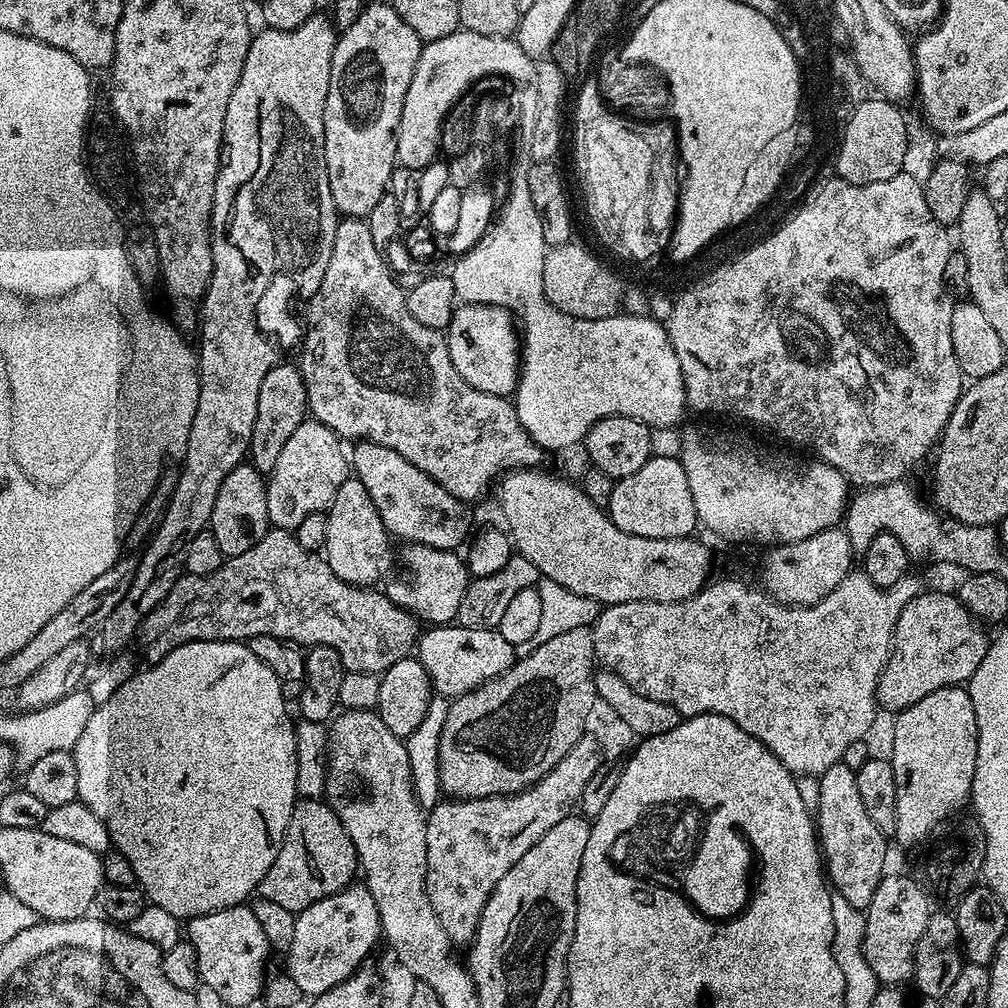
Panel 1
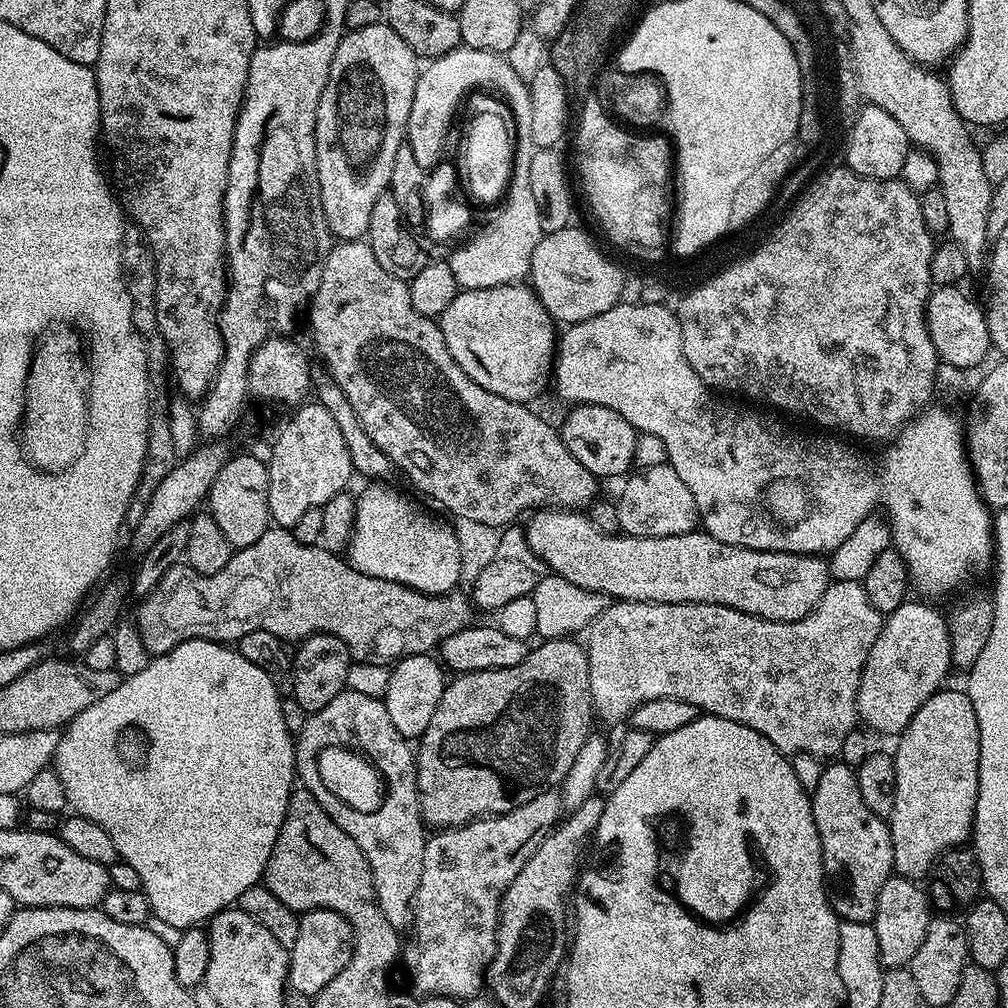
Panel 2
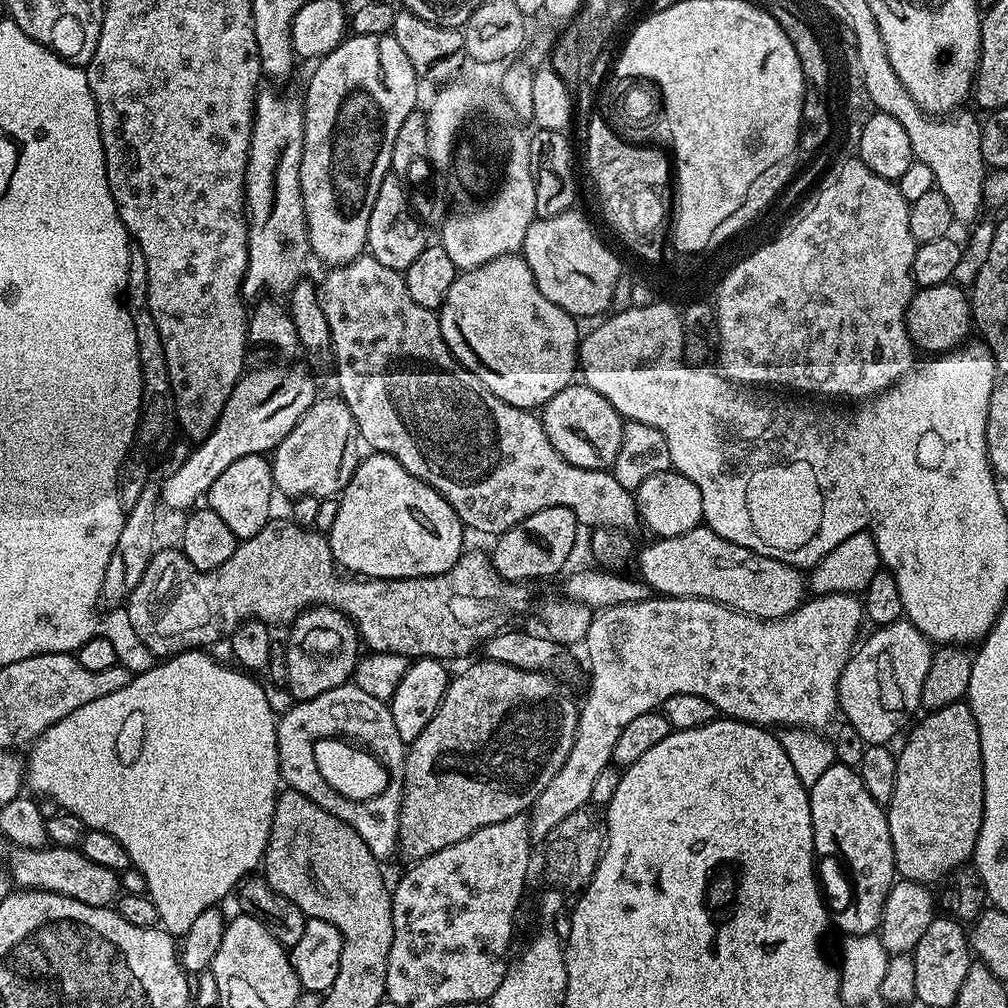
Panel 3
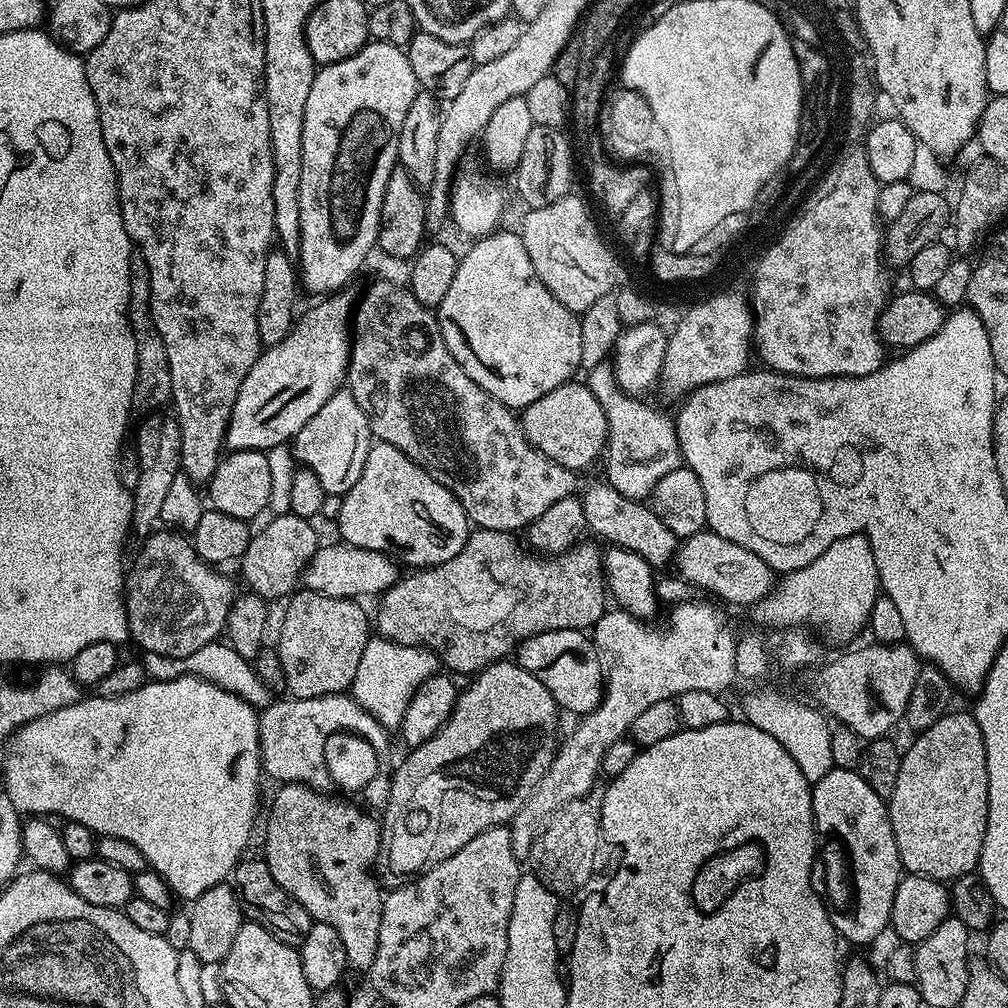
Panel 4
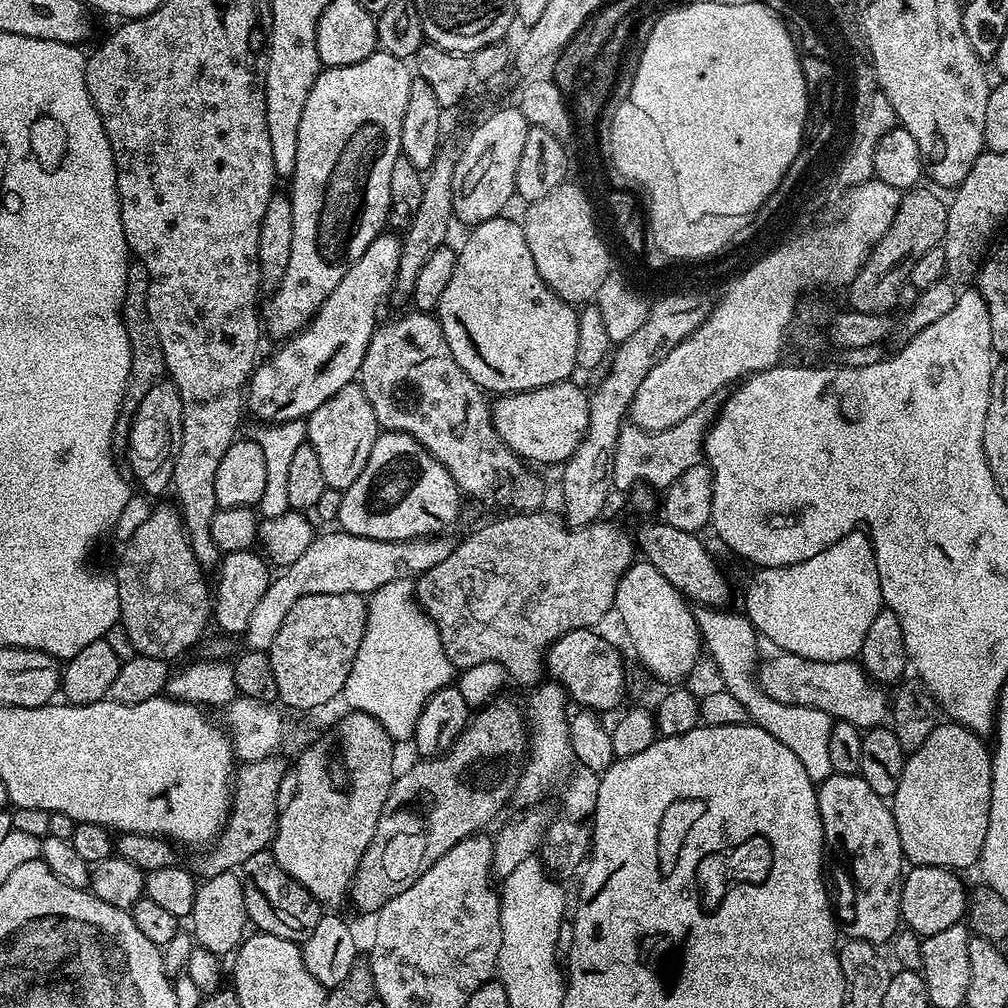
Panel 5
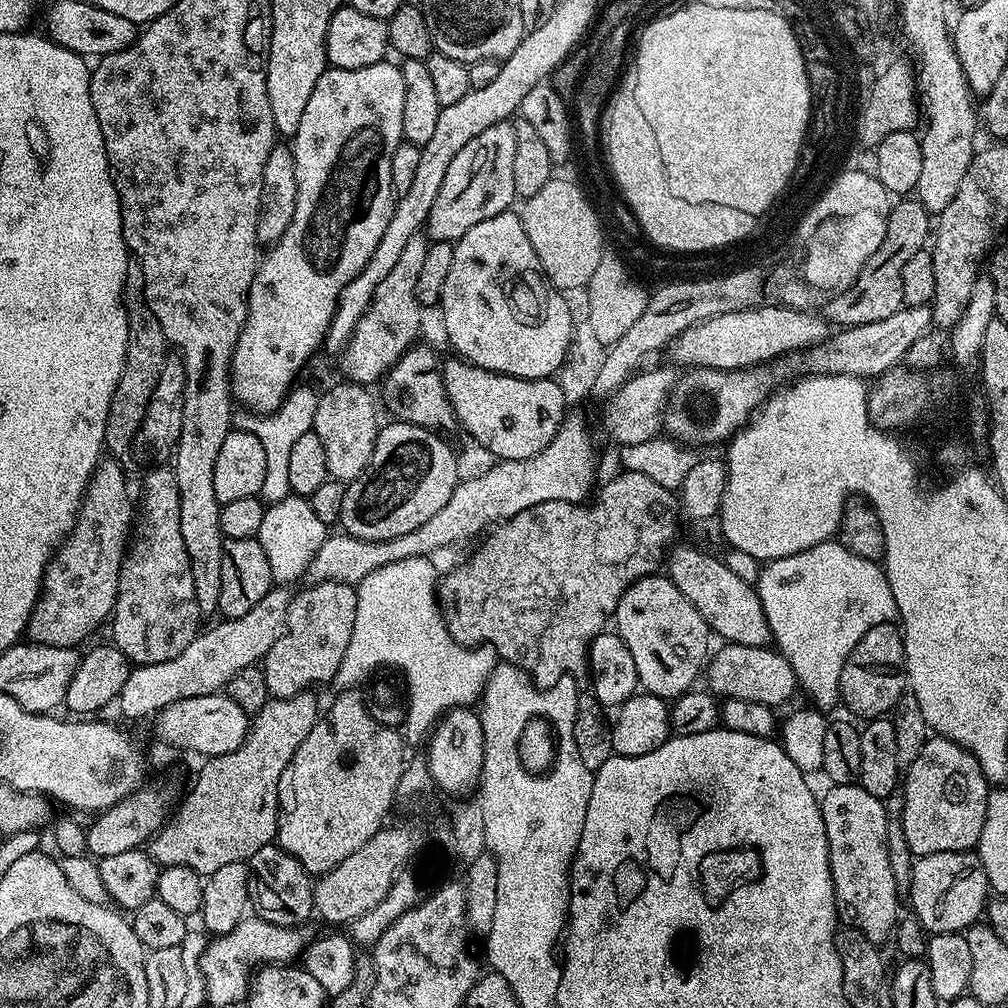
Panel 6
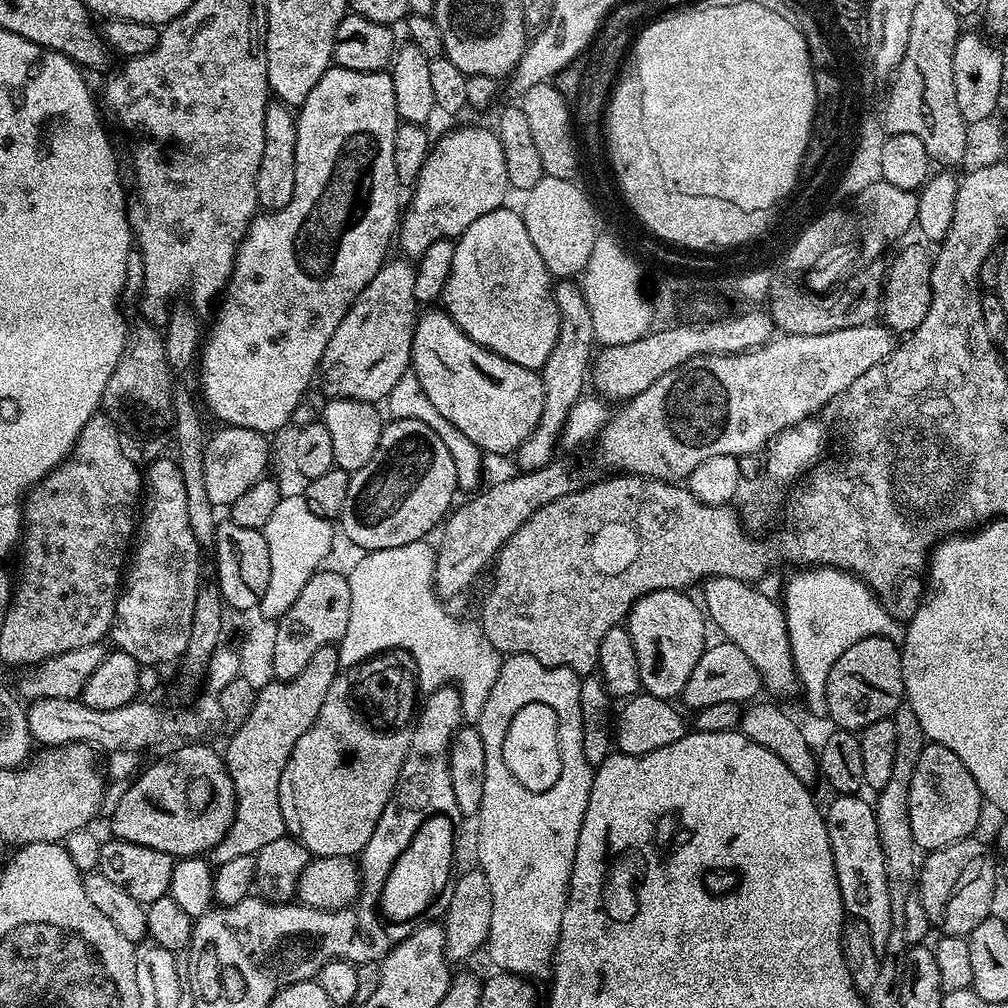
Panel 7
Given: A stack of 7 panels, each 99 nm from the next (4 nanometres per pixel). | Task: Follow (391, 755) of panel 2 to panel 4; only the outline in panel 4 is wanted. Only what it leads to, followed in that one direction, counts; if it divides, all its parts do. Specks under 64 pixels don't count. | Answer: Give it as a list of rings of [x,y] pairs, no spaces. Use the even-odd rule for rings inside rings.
[[[343,692],[305,700],[276,698],[270,707],[259,713],[259,718],[263,775],[273,776],[280,784],[306,784],[325,794],[331,793],[334,788],[323,754],[328,736],[336,732],[348,732],[375,746],[386,743],[390,736],[389,729],[382,727],[374,714],[367,712],[357,700]]]

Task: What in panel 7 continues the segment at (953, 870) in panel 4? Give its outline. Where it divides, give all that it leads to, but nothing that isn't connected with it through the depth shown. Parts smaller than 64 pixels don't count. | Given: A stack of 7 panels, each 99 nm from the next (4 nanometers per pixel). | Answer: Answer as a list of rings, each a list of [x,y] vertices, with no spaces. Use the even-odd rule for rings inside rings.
[[[925,743],[918,766],[914,766],[914,778],[910,778],[910,830],[914,830],[914,842],[917,849],[935,850],[945,848],[959,840],[967,840],[980,824],[980,804],[982,797],[974,778],[970,778],[970,770],[962,766],[962,761],[954,750],[946,750],[946,746]]]

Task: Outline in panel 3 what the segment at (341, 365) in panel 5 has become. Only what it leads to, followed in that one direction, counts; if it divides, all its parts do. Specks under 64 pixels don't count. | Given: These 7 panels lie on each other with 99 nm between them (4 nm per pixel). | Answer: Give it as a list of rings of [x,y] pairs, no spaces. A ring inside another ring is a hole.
[[[260,366],[240,377],[234,386],[214,430],[191,449],[185,461],[175,465],[176,472],[169,474],[160,484],[160,503],[181,514],[195,509],[207,497],[214,478],[226,466],[257,454],[271,454],[294,430],[294,426],[310,410],[318,398],[316,380],[296,366]]]

